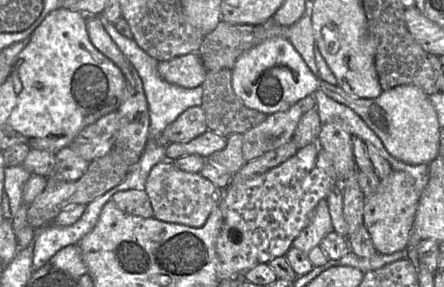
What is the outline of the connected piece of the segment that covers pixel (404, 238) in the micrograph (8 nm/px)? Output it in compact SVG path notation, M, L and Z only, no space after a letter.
M392 169L386 178L380 180L377 191L365 199L363 224L378 253L388 255L405 250L414 225L420 196L421 191L416 188L409 174Z

